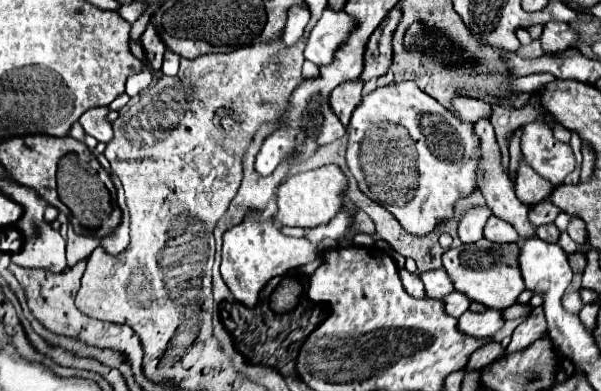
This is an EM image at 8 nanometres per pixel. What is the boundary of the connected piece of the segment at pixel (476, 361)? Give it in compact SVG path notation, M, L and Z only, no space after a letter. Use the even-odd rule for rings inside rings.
M489 341L489 343L481 345L481 347L471 355L471 359L467 361L465 371L473 371L473 369L479 371L479 369L487 367L491 361L499 359L501 355L505 355L505 349L503 349L501 345L497 345L495 341Z

